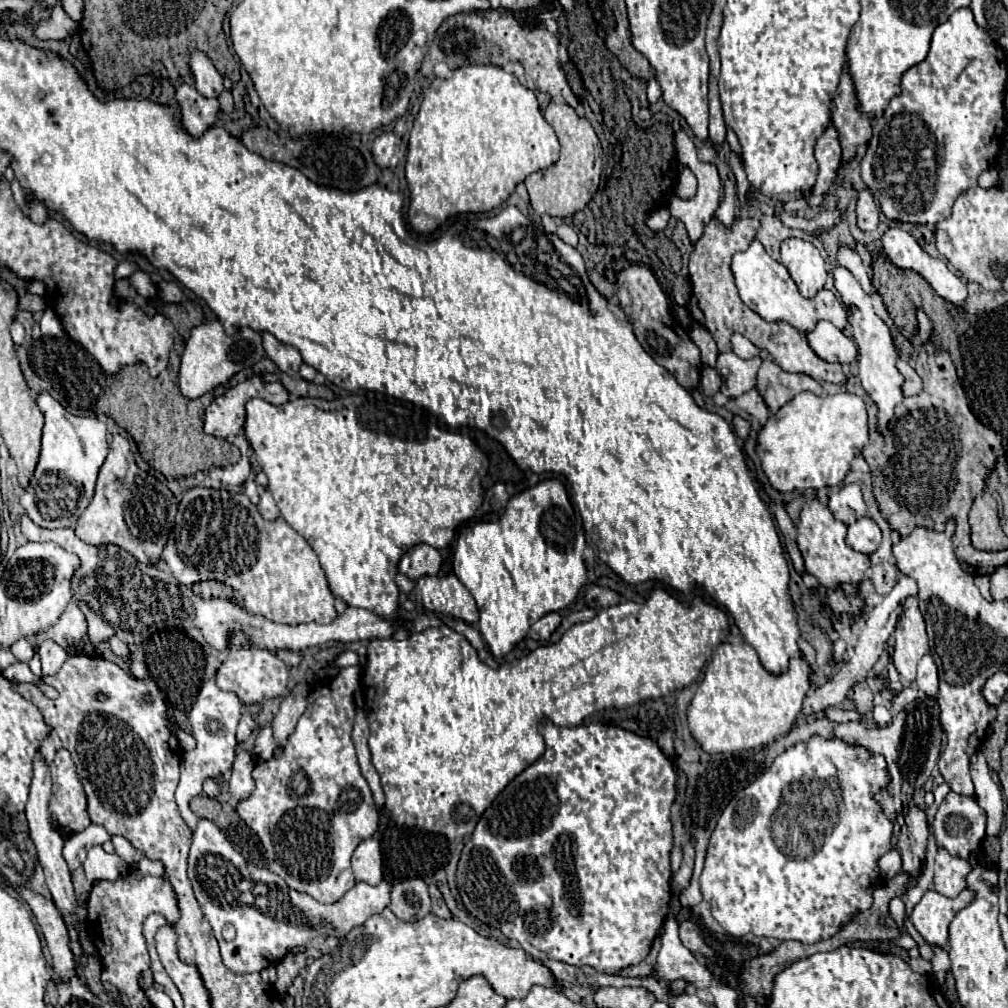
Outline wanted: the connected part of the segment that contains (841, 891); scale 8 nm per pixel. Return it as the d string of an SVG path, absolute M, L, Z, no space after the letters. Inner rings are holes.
M813 736L809 742L799 742L791 746L789 750L785 750L783 754L779 754L775 762L771 764L771 768L761 778L757 778L747 788L743 788L727 804L727 808L719 816L717 828L711 834L707 856L705 856L705 868L701 874L701 892L703 892L703 898L711 904L711 914L721 924L721 928L731 936L753 934L757 938L767 936L767 938L777 938L777 940L799 940L799 942L811 944L811 942L819 942L821 938L825 940L825 938L835 936L841 930L841 926L845 926L847 922L851 922L851 918L855 918L857 912L871 908L873 890L881 884L877 862L883 854L891 850L891 838L893 838L893 824L885 816L883 806L877 802L875 794L887 790L889 782L891 782L891 776L887 770L887 762L881 754L871 754L869 750L863 750L863 746L853 746L839 738Z

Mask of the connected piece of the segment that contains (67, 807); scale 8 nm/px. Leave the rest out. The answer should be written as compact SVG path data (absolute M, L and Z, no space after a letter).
M57 750L51 764L51 778L53 796L49 802L49 814L53 828L63 832L63 836L85 830L91 824L87 814L87 796L83 794L83 784L79 782L69 750Z

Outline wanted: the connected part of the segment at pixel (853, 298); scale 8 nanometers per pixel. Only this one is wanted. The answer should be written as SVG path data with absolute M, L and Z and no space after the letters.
M833 266L831 268L833 278L835 278L835 288L841 296L841 300L845 302L845 306L851 312L851 326L853 326L853 338L857 342L859 348L859 378L863 388L867 390L867 394L873 398L873 402L879 406L877 412L877 430L879 434L885 434L891 418L893 418L893 410L897 406L897 402L903 400L901 394L901 384L903 384L903 376L899 374L899 370L895 368L895 358L897 358L897 350L893 346L889 328L885 326L885 322L873 312L873 304L867 292L863 292L859 280L843 266Z

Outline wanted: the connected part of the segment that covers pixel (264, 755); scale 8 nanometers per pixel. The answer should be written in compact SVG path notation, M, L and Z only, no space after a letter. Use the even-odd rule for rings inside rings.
M263 726L263 730L259 730L257 738L255 738L255 756L259 760L267 760L273 758L273 750L275 750L275 742L273 742L273 734L271 734L271 726Z

